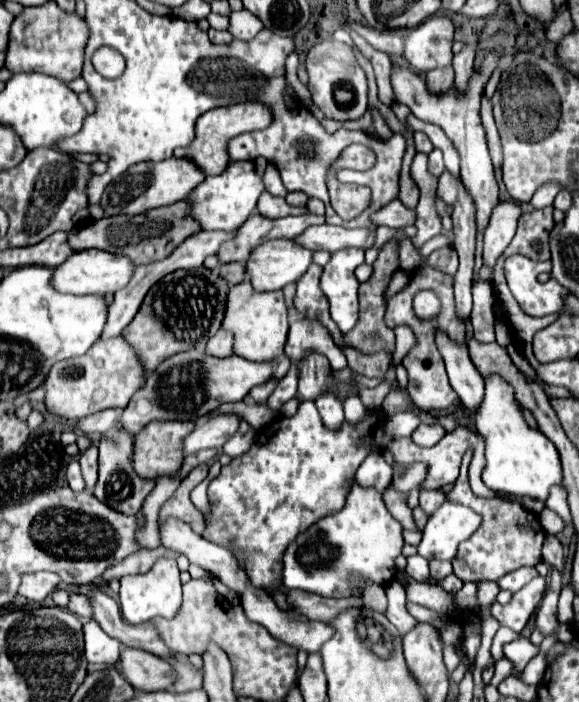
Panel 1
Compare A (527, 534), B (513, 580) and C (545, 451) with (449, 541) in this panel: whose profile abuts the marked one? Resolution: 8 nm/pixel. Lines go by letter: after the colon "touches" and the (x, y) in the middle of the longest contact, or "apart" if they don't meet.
A: touches (475, 530)
B: apart
C: apart

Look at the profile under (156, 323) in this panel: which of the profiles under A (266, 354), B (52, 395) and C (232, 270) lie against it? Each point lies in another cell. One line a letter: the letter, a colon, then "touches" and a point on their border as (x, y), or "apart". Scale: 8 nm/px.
A: touches (226, 306)
B: touches (135, 351)
C: touches (224, 277)

